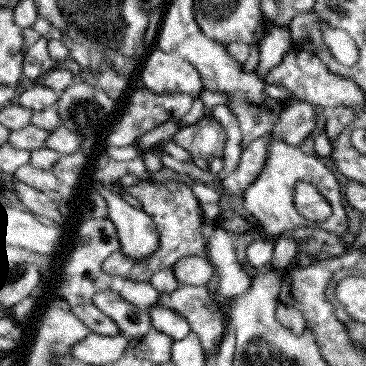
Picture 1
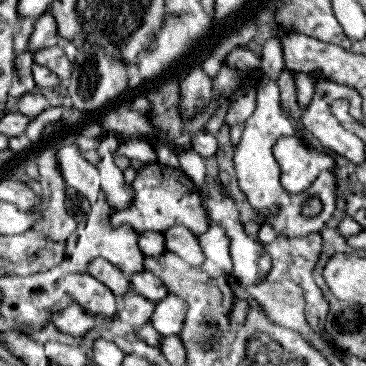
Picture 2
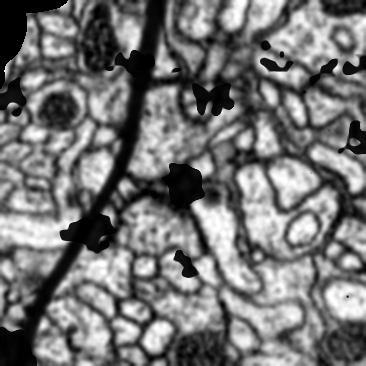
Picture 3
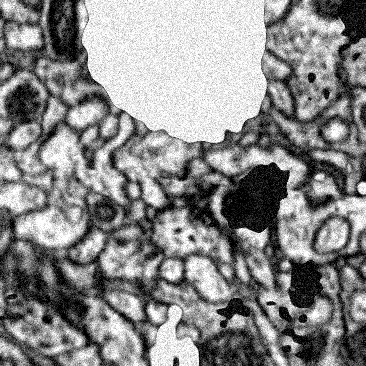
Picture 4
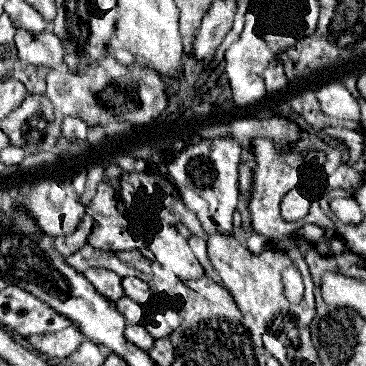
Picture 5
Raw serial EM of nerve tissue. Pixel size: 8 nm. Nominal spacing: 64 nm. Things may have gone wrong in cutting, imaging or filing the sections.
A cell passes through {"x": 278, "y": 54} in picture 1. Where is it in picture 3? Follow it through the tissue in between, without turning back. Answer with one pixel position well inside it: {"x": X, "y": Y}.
{"x": 269, "y": 89}

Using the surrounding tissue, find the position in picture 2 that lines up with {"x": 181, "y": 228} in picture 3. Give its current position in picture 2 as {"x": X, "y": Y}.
{"x": 185, "y": 203}

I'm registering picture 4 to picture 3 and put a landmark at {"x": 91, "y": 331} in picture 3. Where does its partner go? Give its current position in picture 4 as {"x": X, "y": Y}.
{"x": 125, "y": 339}

